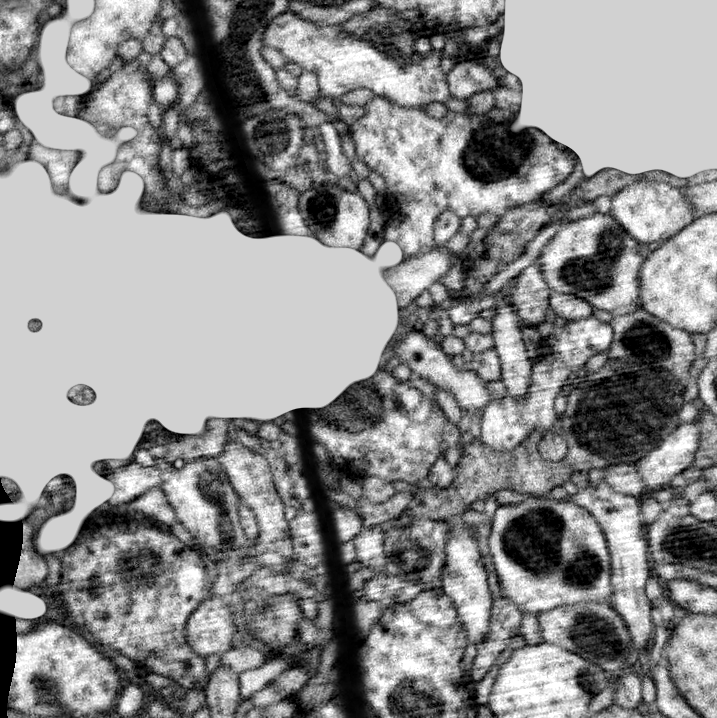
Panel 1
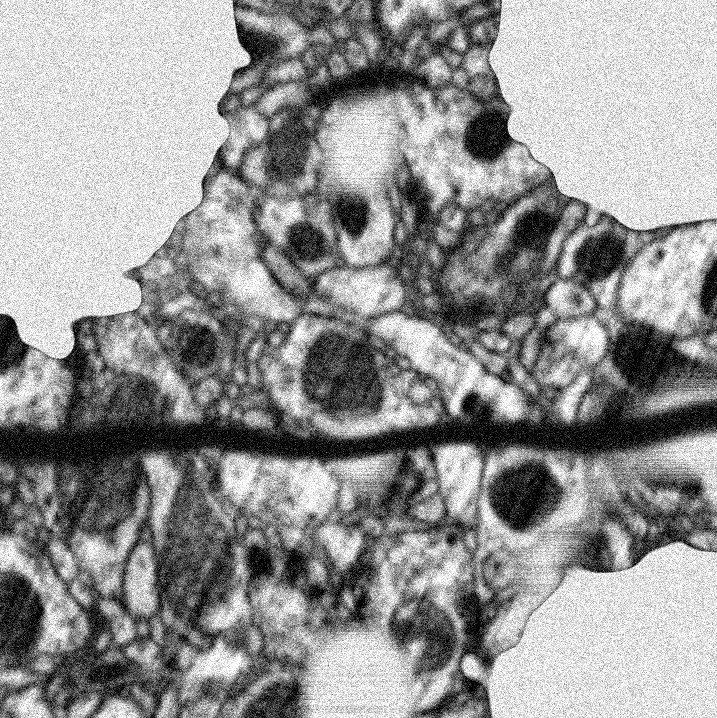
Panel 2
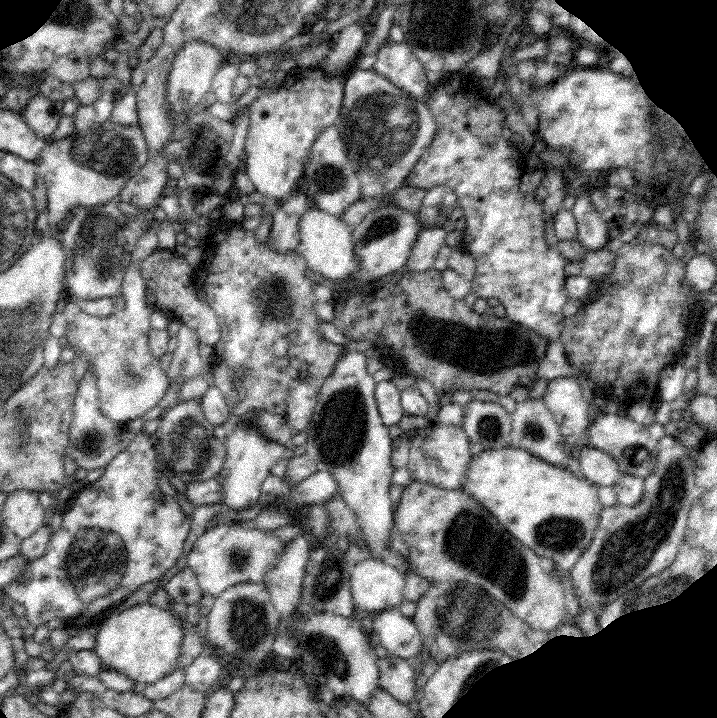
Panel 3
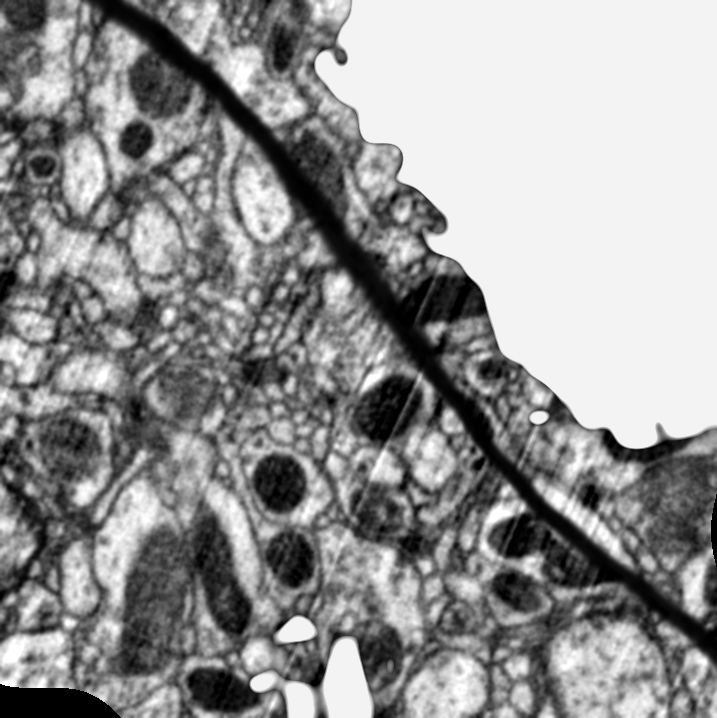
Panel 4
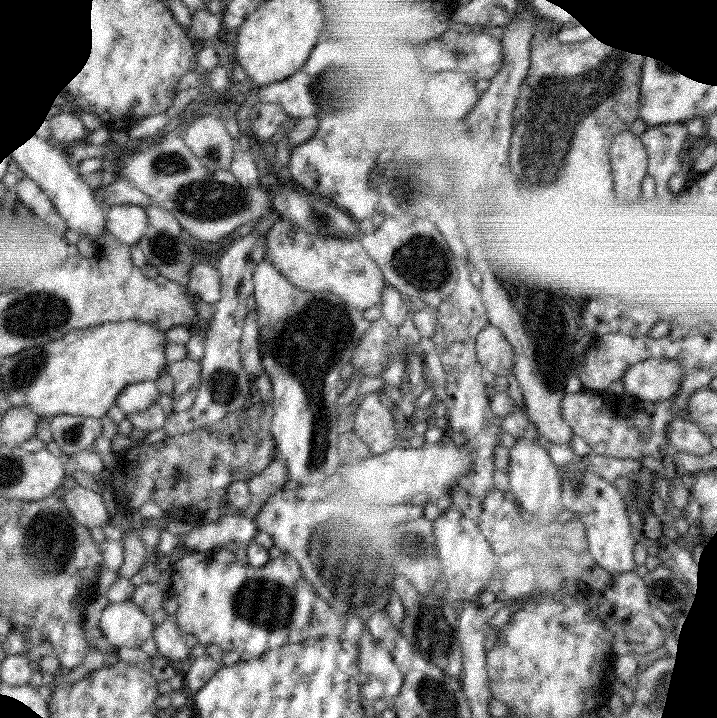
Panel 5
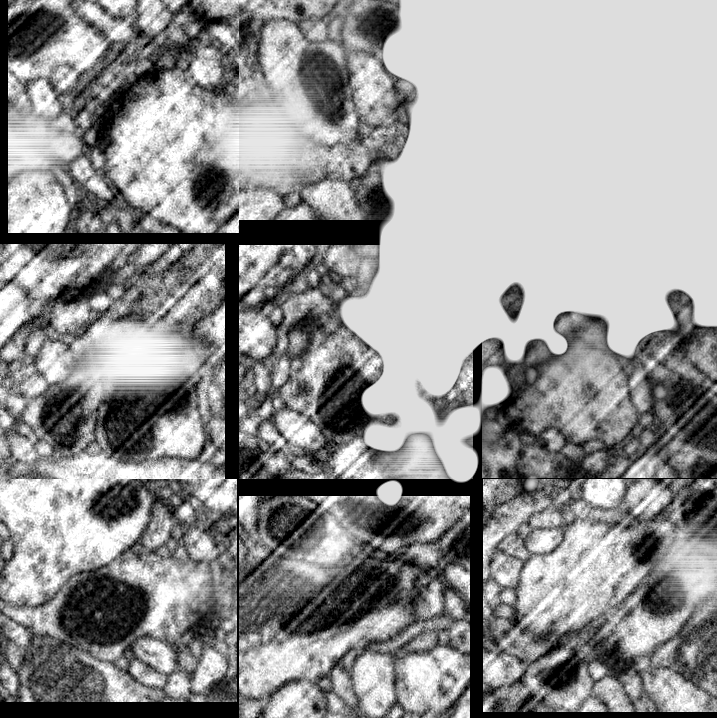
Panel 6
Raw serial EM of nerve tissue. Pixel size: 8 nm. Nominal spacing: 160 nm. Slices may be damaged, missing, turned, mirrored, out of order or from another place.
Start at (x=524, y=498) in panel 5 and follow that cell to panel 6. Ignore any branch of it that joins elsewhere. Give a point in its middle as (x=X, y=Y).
(x=376, y=100)

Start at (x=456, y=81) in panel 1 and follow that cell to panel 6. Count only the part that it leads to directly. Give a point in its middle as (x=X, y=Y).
(x=252, y=333)

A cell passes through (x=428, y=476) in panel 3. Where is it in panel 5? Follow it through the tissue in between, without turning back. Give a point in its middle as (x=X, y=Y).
(x=136, y=396)

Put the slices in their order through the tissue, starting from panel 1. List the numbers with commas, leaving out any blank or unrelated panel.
1, 2, 3, 4, 5, 6

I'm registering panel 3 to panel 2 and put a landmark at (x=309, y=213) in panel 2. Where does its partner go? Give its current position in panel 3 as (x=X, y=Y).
(x=374, y=175)

